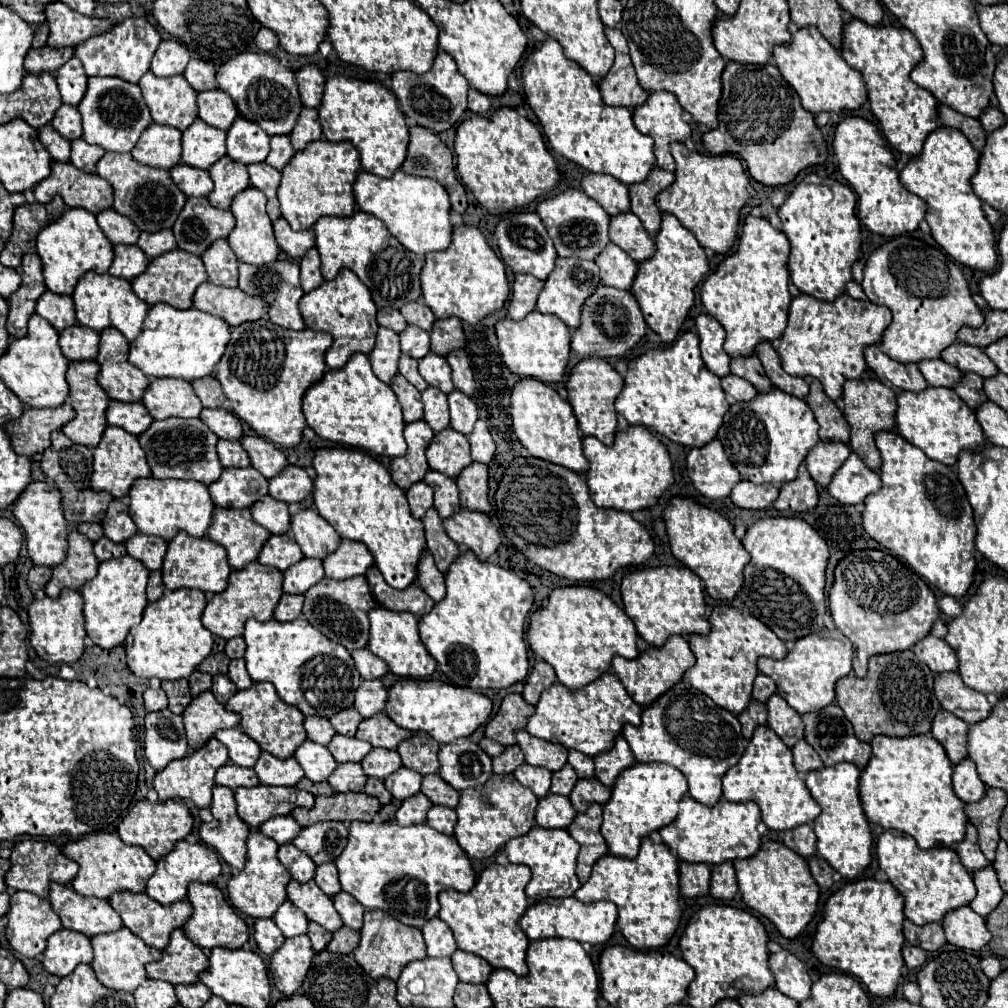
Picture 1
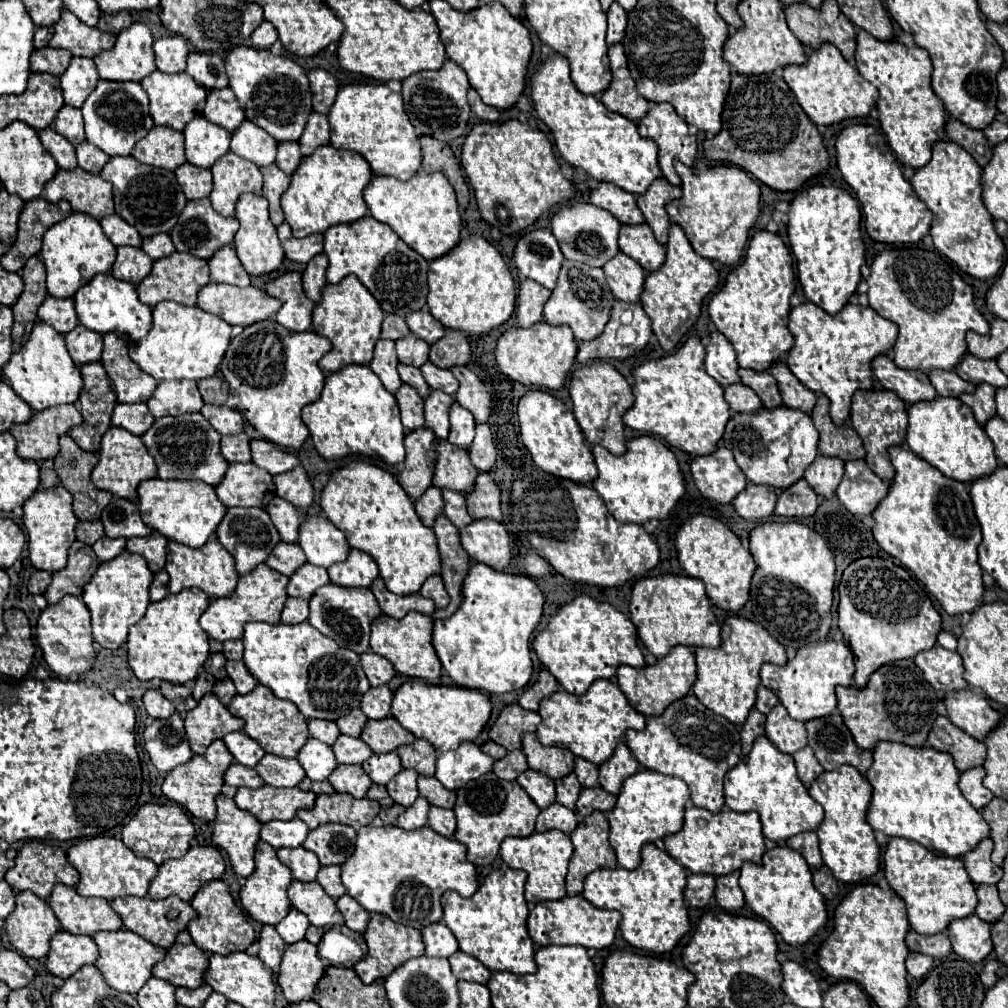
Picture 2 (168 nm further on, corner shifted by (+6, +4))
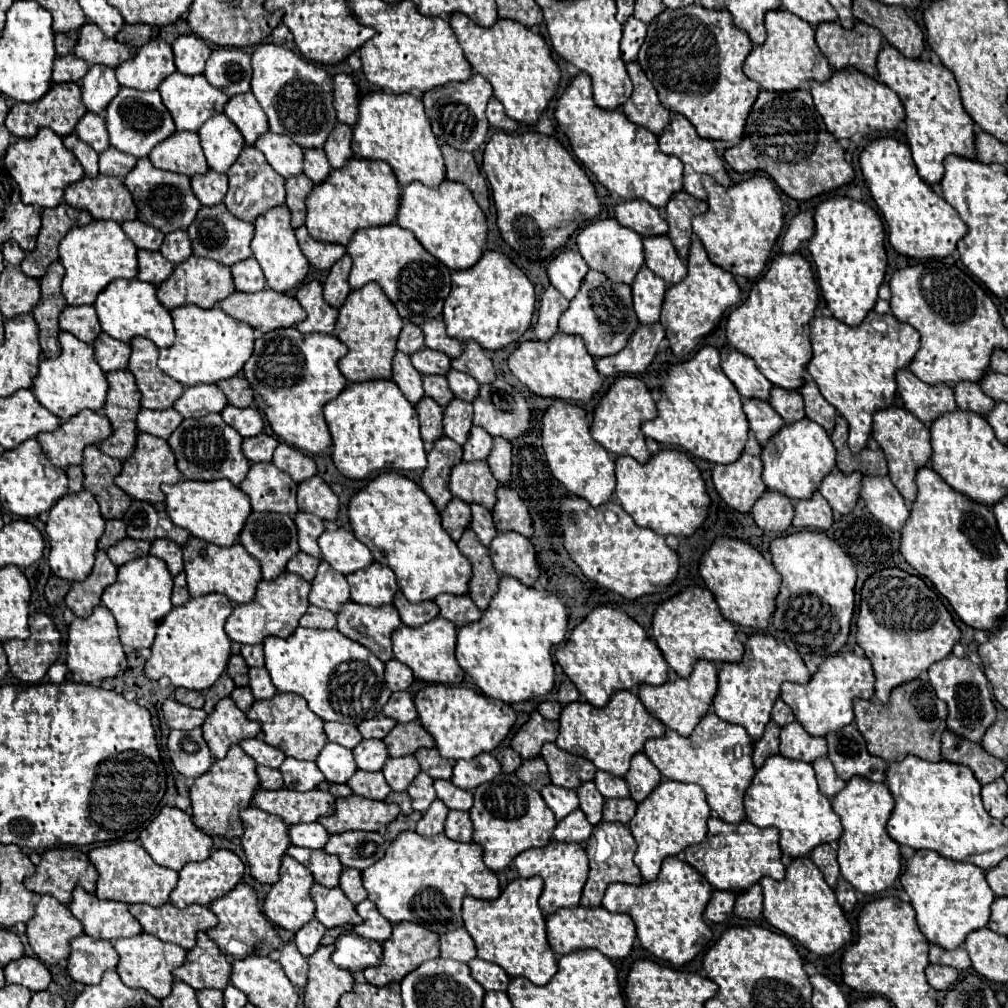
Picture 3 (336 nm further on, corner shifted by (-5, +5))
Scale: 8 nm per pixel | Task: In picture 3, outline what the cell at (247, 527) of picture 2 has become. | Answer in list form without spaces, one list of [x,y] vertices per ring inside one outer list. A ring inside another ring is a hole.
[[[251,513],[245,529],[241,531],[241,539],[239,543],[255,557],[261,561],[261,571],[263,571],[263,579],[271,581],[277,579],[279,573],[285,573],[287,561],[291,557],[295,557],[295,553],[299,553],[299,545],[297,545],[297,527],[291,515],[283,515],[283,513]]]

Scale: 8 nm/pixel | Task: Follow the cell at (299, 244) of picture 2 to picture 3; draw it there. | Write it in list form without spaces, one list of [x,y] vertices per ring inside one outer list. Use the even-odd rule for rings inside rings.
[[[299,227],[297,231],[297,239],[299,239],[299,247],[303,251],[303,255],[309,259],[309,263],[317,269],[329,269],[335,261],[339,261],[345,255],[345,247],[343,245],[333,245],[333,243],[321,243],[315,241],[307,227]]]

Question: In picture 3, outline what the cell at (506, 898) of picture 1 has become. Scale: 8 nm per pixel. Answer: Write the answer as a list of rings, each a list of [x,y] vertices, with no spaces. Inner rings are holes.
[[[515,879],[511,881],[499,899],[479,901],[465,899],[463,923],[477,945],[477,957],[497,963],[511,977],[525,977],[535,985],[545,985],[557,973],[557,955],[547,943],[545,915],[539,909],[539,895],[543,891],[543,879]]]

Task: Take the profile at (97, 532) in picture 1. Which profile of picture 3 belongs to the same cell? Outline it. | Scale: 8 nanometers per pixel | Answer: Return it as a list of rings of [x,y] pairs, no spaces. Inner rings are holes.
[[[109,519],[107,527],[105,527],[105,535],[99,541],[99,549],[107,551],[109,547],[113,547],[117,541],[127,537],[127,529],[123,527],[123,523],[119,519]]]

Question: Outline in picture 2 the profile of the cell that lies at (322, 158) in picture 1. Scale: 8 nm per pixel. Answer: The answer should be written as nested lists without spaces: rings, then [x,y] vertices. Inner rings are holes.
[[[330,144],[316,148],[312,156],[304,156],[300,166],[290,178],[288,190],[282,194],[284,218],[292,228],[296,238],[310,236],[314,232],[324,232],[326,228],[340,222],[354,222],[366,216],[366,204],[362,200],[362,190],[370,182],[372,170],[368,162],[352,150],[336,150]]]

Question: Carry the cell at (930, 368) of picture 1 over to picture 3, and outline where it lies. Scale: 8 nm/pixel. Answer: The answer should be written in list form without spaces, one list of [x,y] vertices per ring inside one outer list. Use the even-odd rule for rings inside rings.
[[[957,383],[955,385],[955,399],[957,399],[959,409],[977,413],[981,417],[985,417],[995,407],[995,401],[989,399],[977,383]]]

